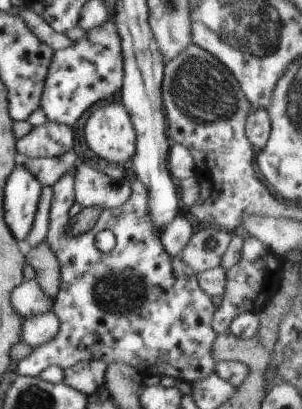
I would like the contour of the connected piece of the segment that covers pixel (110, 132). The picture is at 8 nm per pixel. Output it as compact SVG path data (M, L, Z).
M118 98L109 100L91 114L83 128L83 136L87 146L109 165L122 166L135 156L137 133Z

